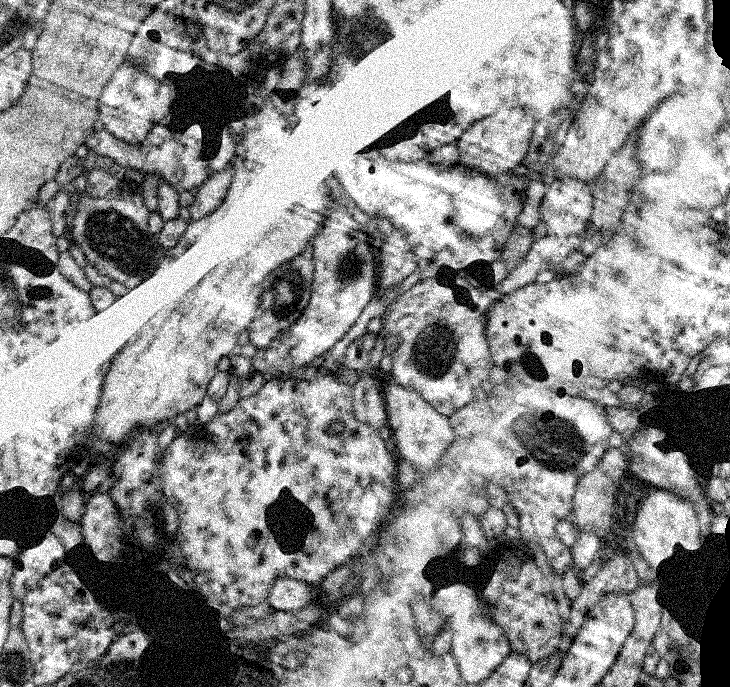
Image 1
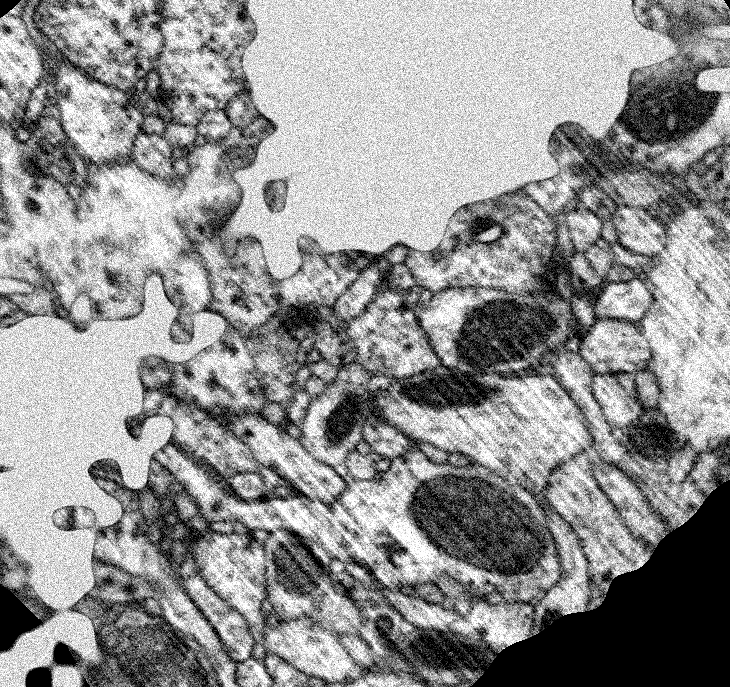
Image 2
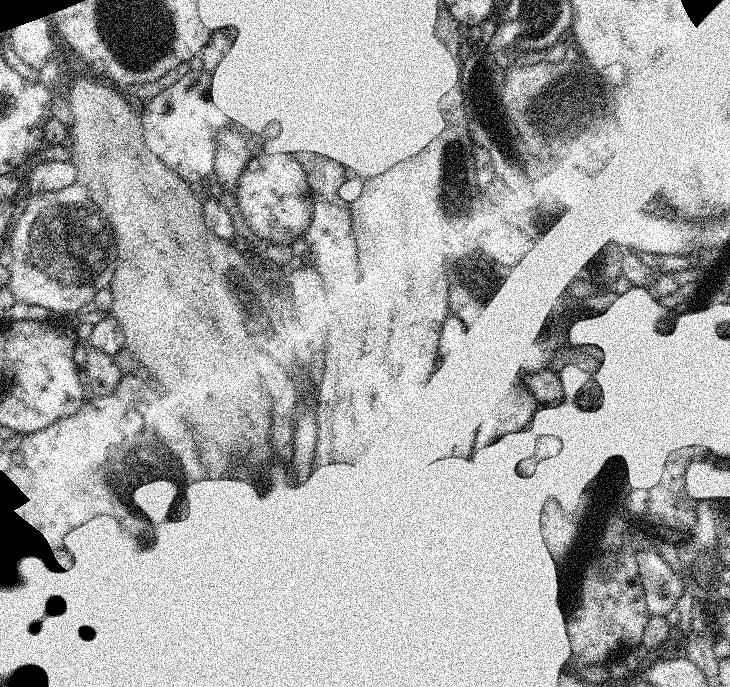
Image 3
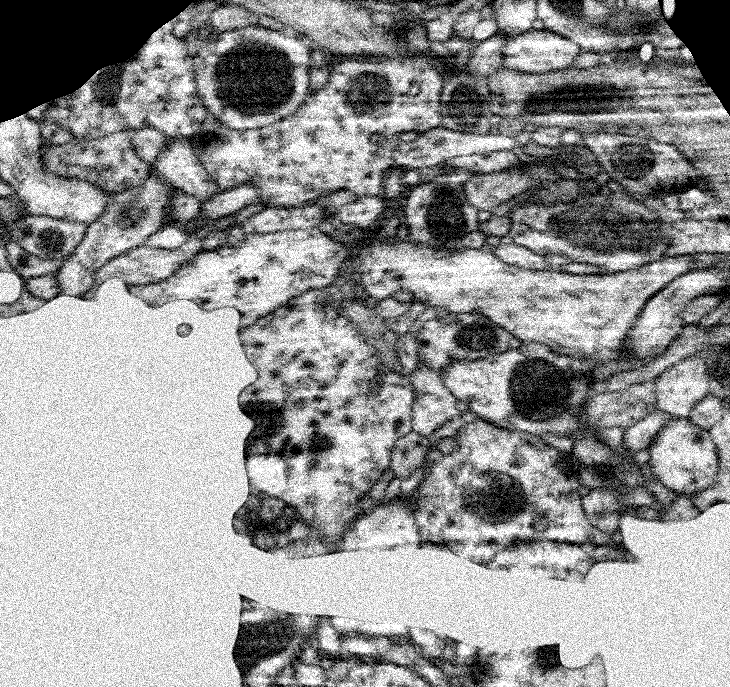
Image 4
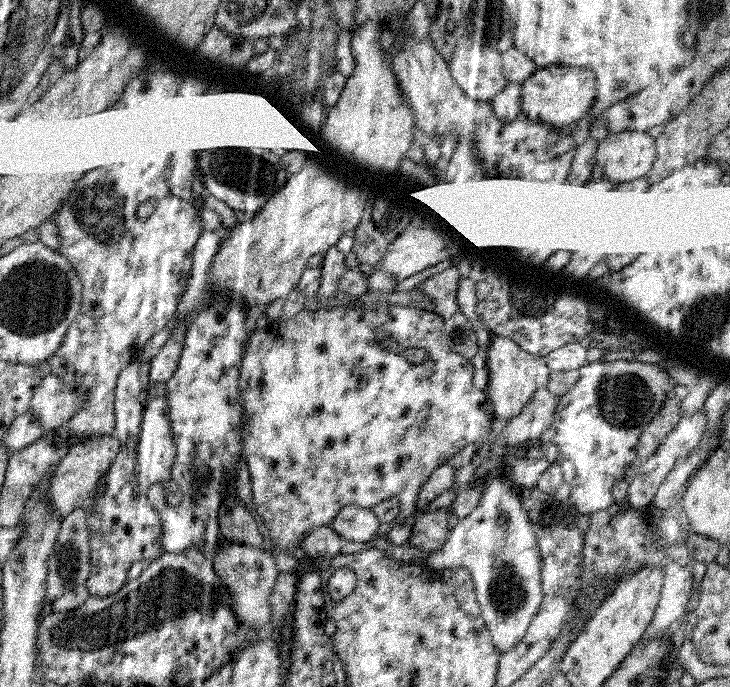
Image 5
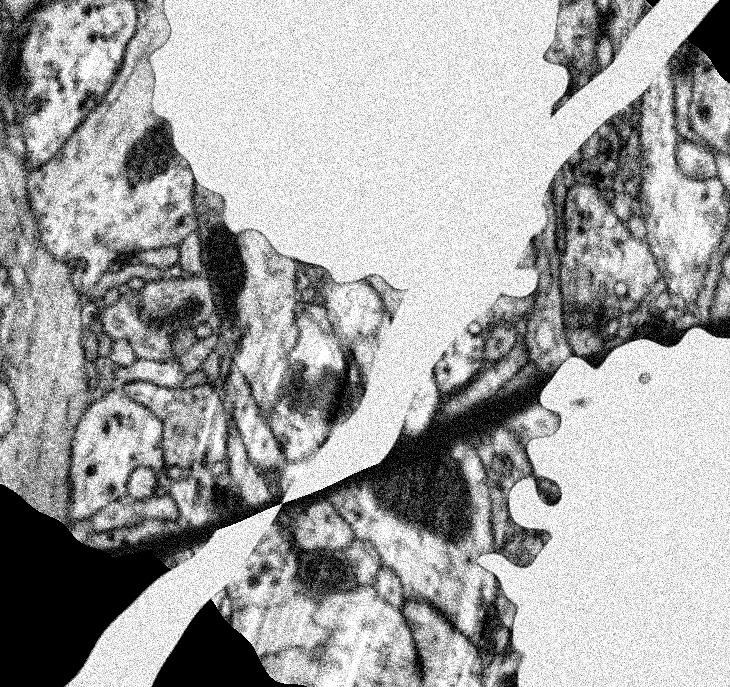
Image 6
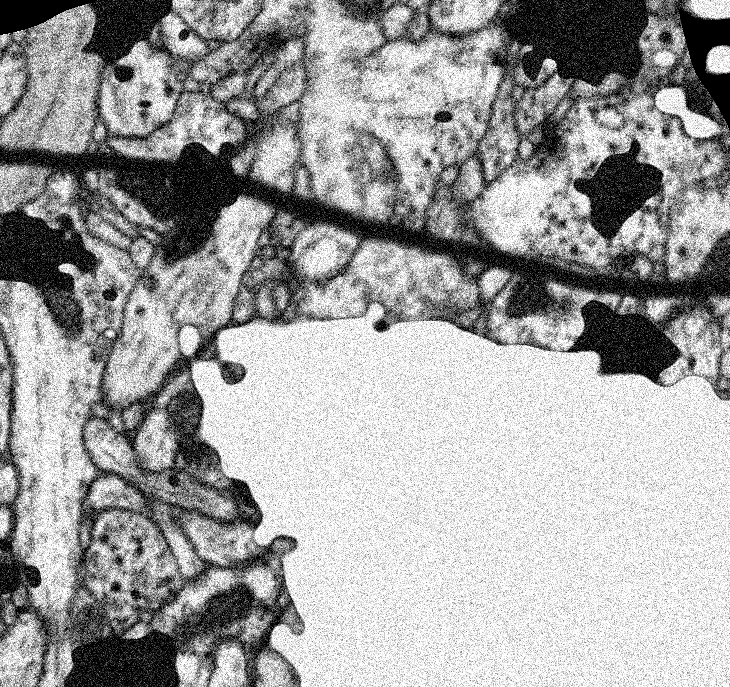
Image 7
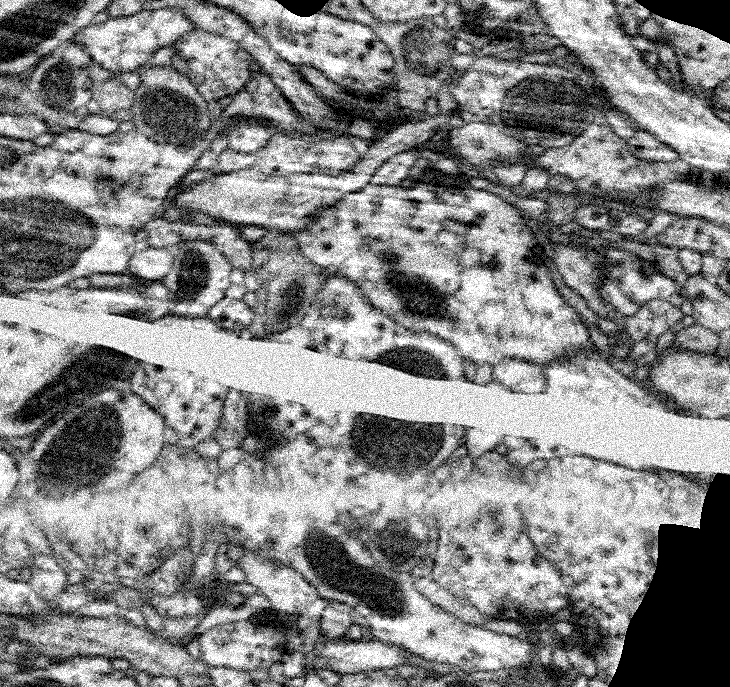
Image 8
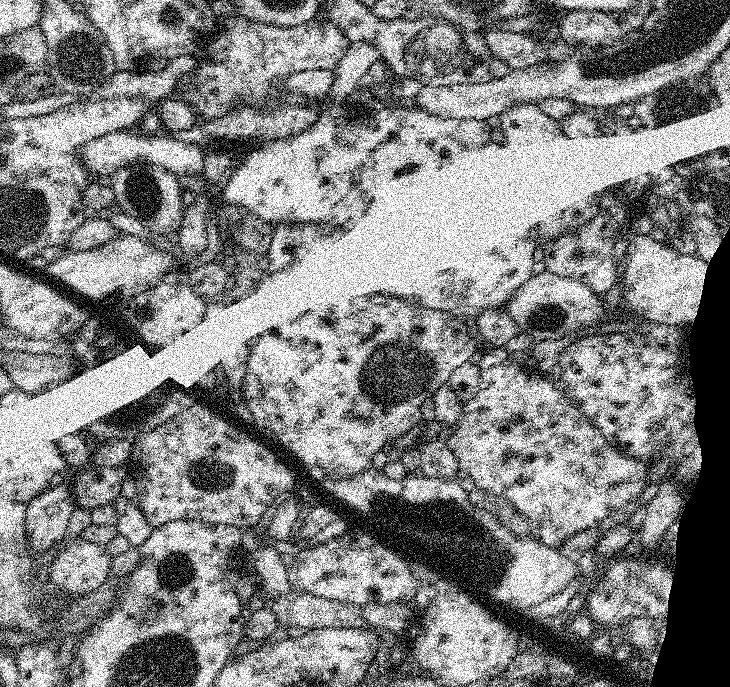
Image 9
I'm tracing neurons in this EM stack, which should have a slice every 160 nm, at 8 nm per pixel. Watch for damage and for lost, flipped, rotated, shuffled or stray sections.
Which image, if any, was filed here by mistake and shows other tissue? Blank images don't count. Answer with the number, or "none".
3

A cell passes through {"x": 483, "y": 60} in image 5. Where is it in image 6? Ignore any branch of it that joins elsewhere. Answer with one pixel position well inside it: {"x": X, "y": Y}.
{"x": 318, "y": 524}

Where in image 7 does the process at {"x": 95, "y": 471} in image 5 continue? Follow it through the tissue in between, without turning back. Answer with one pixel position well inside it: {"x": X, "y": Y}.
{"x": 110, "y": 491}

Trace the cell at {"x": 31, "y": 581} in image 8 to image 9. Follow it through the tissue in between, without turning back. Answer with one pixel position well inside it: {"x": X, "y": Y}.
{"x": 132, "y": 524}

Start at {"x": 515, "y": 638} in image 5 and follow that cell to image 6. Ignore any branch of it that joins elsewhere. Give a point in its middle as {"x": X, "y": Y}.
{"x": 693, "y": 158}

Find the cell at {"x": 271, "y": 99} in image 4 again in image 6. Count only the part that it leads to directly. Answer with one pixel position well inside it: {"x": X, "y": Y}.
{"x": 69, "y": 51}

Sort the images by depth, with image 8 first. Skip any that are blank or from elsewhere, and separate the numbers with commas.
8, 2, 9, 4, 5, 1, 7, 6

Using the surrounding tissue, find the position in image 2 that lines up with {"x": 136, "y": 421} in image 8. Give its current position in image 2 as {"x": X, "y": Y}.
{"x": 453, "y": 328}

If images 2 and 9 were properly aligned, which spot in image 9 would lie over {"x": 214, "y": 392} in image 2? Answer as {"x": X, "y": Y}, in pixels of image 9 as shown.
{"x": 267, "y": 172}

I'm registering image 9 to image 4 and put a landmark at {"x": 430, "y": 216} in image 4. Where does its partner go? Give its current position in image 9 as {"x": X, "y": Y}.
{"x": 152, "y": 166}

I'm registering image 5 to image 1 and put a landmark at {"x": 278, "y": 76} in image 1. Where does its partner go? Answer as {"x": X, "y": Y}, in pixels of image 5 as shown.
{"x": 382, "y": 43}

